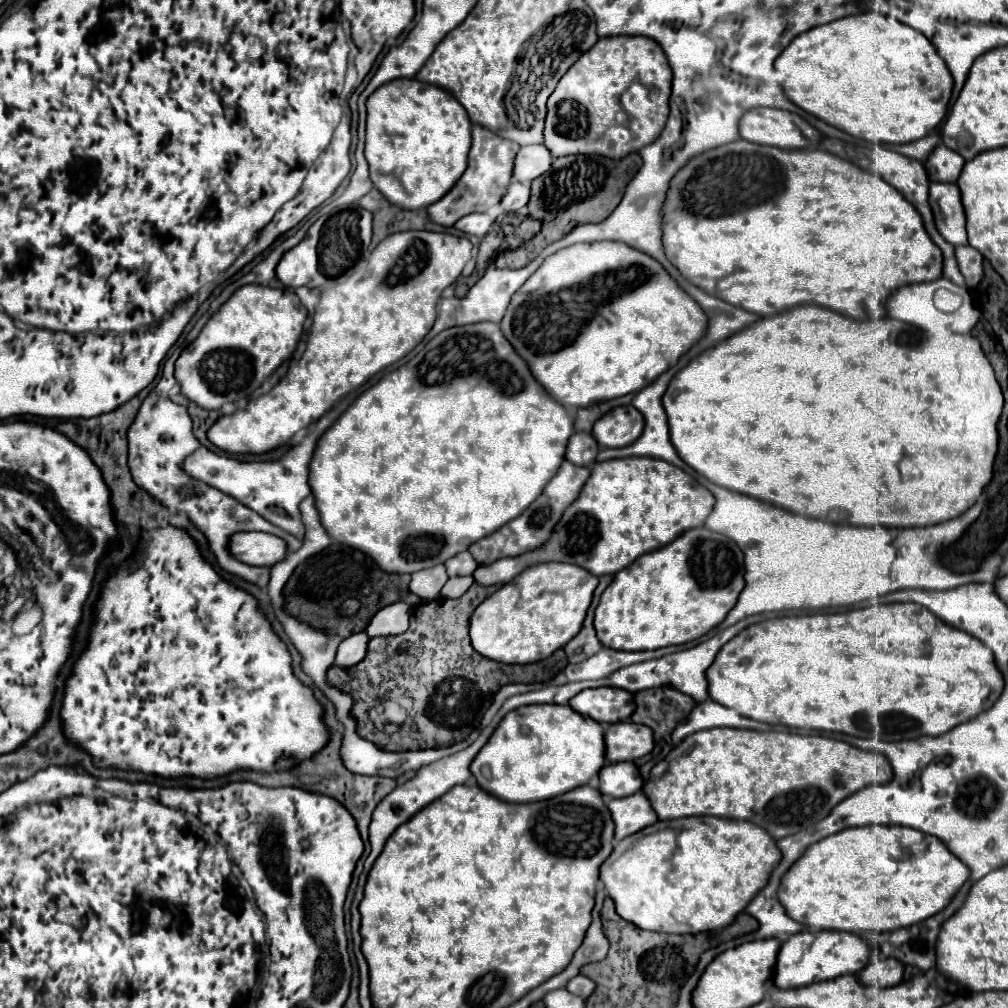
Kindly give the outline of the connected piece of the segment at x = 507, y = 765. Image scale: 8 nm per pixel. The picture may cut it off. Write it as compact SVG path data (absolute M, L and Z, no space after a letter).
M526 705L510 711L472 761L470 773L490 795L508 803L552 799L580 787L604 765L600 723L586 719L568 705Z

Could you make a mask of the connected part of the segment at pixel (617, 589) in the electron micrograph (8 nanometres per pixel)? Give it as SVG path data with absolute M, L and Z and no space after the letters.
M696 527L696 529L690 529L686 533L682 533L678 539L674 539L672 543L668 543L666 547L660 547L652 553L646 553L642 557L638 557L632 565L628 565L626 569L622 569L620 573L614 575L614 581L606 587L606 591L602 593L602 599L600 599L600 605L596 607L596 619L594 619L594 627L596 627L596 635L600 639L600 643L604 647L610 647L610 649L622 649L622 651L646 651L646 649L660 649L660 647L668 647L668 645L682 645L682 643L688 643L688 641L694 641L702 635L706 635L710 629L714 629L718 623L724 621L724 617L728 615L728 611L736 605L738 601L738 595L740 591L744 589L744 561L742 561L742 551L740 547L720 535L720 533L714 533L714 531L708 531L706 527Z

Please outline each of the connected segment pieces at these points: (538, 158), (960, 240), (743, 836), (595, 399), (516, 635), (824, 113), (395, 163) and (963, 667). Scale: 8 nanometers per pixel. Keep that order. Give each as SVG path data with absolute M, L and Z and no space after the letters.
M544 145L522 147L514 159L512 181L530 183L532 179L546 173L550 165L552 165L552 155L548 153L548 149Z
M930 183L930 207L934 211L934 221L936 221L936 229L940 231L940 235L952 243L952 245L966 245L966 219L964 219L964 209L960 203L960 189L956 183Z
M682 817L674 821L658 821L616 843L612 855L600 865L600 881L604 883L606 895L612 897L616 913L622 915L624 921L644 931L680 933L680 927L688 927L688 933L700 933L730 925L734 917L744 911L750 899L766 885L778 861L780 851L776 841L772 841L762 827L750 821Z
M600 241L600 243L580 243L580 245L570 245L566 249L560 249L558 253L550 255L542 267L524 283L524 287L520 287L520 291L516 291L516 295L512 295L512 301L504 313L504 319L500 321L500 329L504 333L504 337L512 343L512 347L516 349L516 353L528 363L534 379L564 407L590 407L602 401L610 401L628 393L636 393L640 389L644 389L646 385L650 385L658 375L662 375L666 369L670 369L672 365L676 365L676 361L680 359L682 353L686 353L706 331L706 315L702 313L702 309L696 305L696 301L692 301L692 297L688 297L678 285L676 281L664 271L664 267L640 253L634 251L632 247L624 245L624 243L614 243L614 241Z
M540 563L482 601L470 617L472 647L498 663L536 663L564 647L580 629L598 577L568 563Z
M878 11L842 17L800 33L780 53L774 69L784 95L794 105L852 137L872 143L910 143L926 137L944 119L954 85L946 63L922 33Z
M418 79L378 87L366 101L366 147L374 187L398 207L422 209L444 197L466 171L470 119L452 93Z
M878 603L872 607L848 611L848 613L836 613L836 615L804 615L804 617L778 617L768 619L762 623L754 623L740 631L734 639L730 639L716 655L714 663L706 671L708 679L708 695L712 701L762 723L770 725L786 725L786 727L806 727L806 729L818 729L818 731L838 731L854 737L876 737L882 741L902 741L902 739L916 739L922 735L938 737L952 727L976 717L980 711L986 709L986 701L992 693L992 701L996 701L1002 693L1004 681L1000 671L994 665L992 653L972 635L958 631L944 621L940 621L936 615L932 615L928 609L916 605L916 603Z

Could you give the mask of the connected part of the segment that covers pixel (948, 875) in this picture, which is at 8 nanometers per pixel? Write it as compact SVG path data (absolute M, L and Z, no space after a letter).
M864 825L844 829L808 847L808 851L804 851L804 855L784 873L778 899L784 911L804 927L848 933L884 933L900 927L910 927L942 911L960 889L960 885L968 879L968 875L968 867L960 863L960 859L954 857L938 837L924 835L910 827Z

